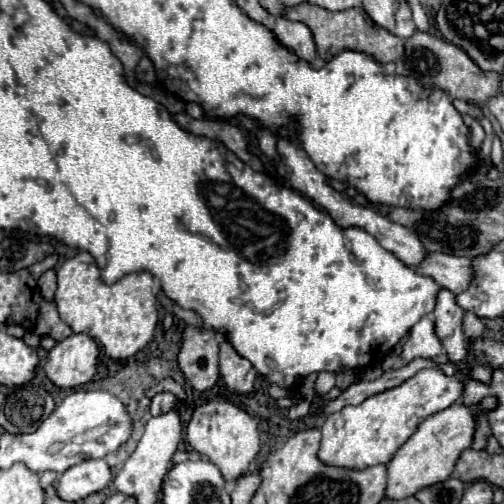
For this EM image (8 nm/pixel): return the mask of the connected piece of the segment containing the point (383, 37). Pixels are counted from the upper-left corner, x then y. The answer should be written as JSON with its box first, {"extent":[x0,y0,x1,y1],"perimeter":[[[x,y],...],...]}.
{"extent":[284,4,404,64],"perimeter":[[[298,4],[298,6],[286,8],[284,16],[288,20],[304,22],[312,30],[318,56],[324,62],[332,60],[334,56],[338,56],[344,50],[356,50],[356,52],[370,54],[380,64],[394,62],[404,54],[404,42],[400,38],[392,36],[390,32],[384,32],[384,28],[372,24],[370,16],[362,8],[350,8],[350,10],[342,10],[342,12],[328,12],[328,10],[324,10],[320,6],[314,6],[314,4]]]}

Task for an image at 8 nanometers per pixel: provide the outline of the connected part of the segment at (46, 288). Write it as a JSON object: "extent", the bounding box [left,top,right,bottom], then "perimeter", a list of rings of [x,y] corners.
{"extent":[38,270,56,302],"perimeter":[[[46,270],[38,278],[38,288],[40,288],[40,294],[44,296],[44,300],[52,302],[54,300],[54,292],[56,292],[56,272],[54,270]]]}

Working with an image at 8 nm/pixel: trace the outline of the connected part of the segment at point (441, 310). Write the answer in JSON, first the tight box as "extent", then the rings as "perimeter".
{"extent":[434,290,470,364],"perimeter":[[[440,290],[436,310],[434,310],[434,320],[436,320],[436,334],[440,336],[448,358],[452,364],[460,360],[470,360],[470,340],[462,332],[462,316],[464,310],[456,304],[456,296],[448,290]]]}

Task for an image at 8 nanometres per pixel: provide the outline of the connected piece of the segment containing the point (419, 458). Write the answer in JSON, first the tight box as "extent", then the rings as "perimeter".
{"extent":[386,396,498,498],"perimeter":[[[494,396],[482,398],[478,404],[452,404],[446,410],[440,410],[432,416],[428,416],[418,430],[410,436],[410,440],[394,454],[394,458],[388,462],[388,488],[386,498],[408,498],[414,496],[420,488],[432,486],[440,480],[446,480],[460,454],[472,446],[474,430],[476,430],[476,418],[480,414],[486,414],[498,406],[498,400]]]}

